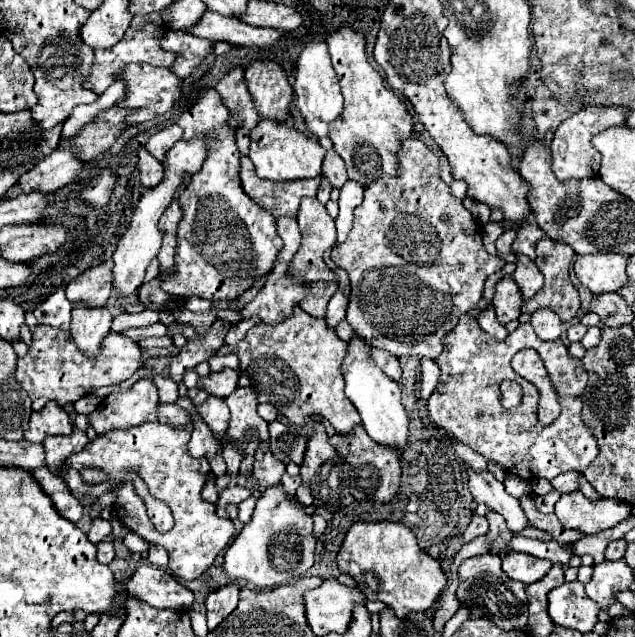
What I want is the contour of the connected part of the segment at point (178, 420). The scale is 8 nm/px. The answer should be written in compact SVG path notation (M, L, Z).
M160 404L160 422L168 426L186 426L190 424L190 416L178 404Z

